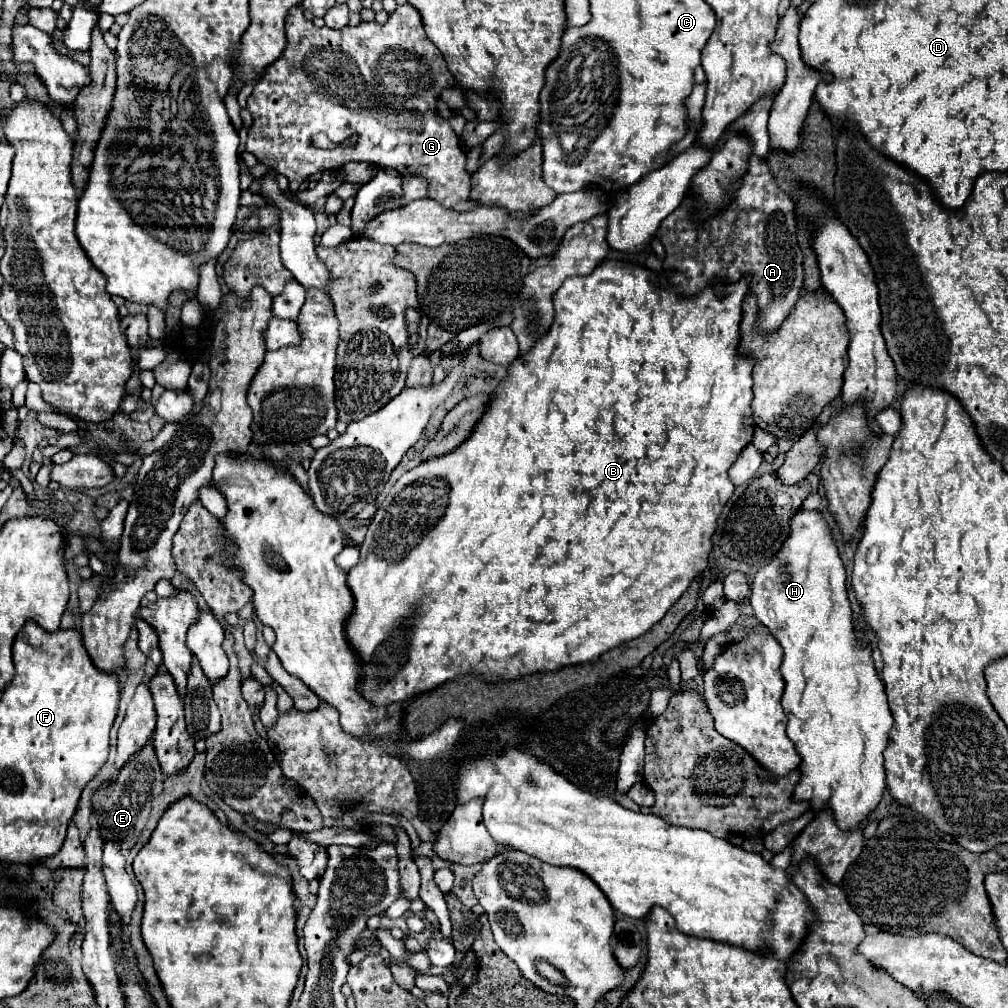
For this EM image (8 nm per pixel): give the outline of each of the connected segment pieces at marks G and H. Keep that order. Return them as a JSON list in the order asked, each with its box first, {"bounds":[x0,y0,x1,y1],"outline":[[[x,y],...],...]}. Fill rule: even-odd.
[{"bounds":[247,6,471,208],"outline":[[[295,6],[287,16],[285,52],[271,64],[271,70],[265,70],[247,100],[247,110],[253,114],[247,152],[255,154],[261,164],[287,176],[291,190],[299,190],[301,182],[311,174],[341,170],[349,162],[367,162],[427,180],[427,196],[445,208],[453,208],[469,200],[471,174],[465,170],[465,152],[461,150],[457,134],[435,108],[435,100],[451,86],[457,86],[455,78],[447,70],[437,46],[427,38],[421,16],[413,6],[399,6],[387,24],[361,22],[355,28],[345,26],[341,30],[327,26],[315,28],[313,22],[303,16],[301,6]],[[315,132],[325,132],[335,148],[315,148],[311,144]],[[351,136],[357,136],[357,144],[341,146]]]},{"bounds":[749,510,893,832],"outline":[[[801,510],[791,518],[791,534],[785,540],[783,548],[779,550],[779,554],[773,558],[771,564],[767,564],[765,568],[761,568],[751,584],[751,594],[749,594],[749,604],[757,616],[757,620],[769,628],[769,632],[777,638],[777,642],[781,644],[785,658],[783,658],[783,666],[781,666],[781,674],[785,678],[785,692],[783,692],[783,710],[787,714],[787,738],[791,738],[791,742],[795,744],[797,754],[801,756],[801,764],[799,764],[799,772],[801,772],[801,780],[795,786],[795,794],[793,800],[805,800],[811,804],[813,812],[821,812],[821,810],[831,810],[833,818],[837,818],[837,826],[845,832],[855,830],[861,822],[867,820],[867,816],[877,808],[877,804],[881,802],[881,796],[885,792],[885,768],[883,768],[883,750],[887,746],[887,732],[893,726],[893,716],[891,710],[887,706],[887,698],[885,698],[885,688],[883,682],[879,680],[875,668],[873,668],[873,660],[871,660],[871,650],[863,648],[861,642],[855,638],[855,626],[853,626],[853,612],[851,612],[851,604],[847,598],[847,588],[845,588],[845,566],[839,558],[837,546],[831,538],[831,528],[827,526],[827,522],[823,520],[821,512],[807,512]]]}]

